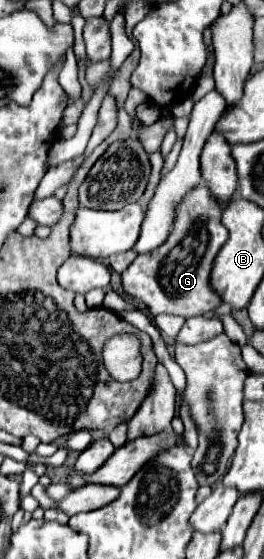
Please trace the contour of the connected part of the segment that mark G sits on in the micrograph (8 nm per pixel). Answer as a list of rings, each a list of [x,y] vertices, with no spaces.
[[[199,185],[197,189],[189,191],[181,203],[169,241],[165,241],[165,245],[153,253],[137,255],[137,259],[121,273],[123,291],[145,303],[153,315],[167,313],[181,315],[185,319],[205,315],[223,303],[213,291],[209,275],[213,261],[227,239],[229,231],[221,223],[221,205],[211,197],[205,185]]]

